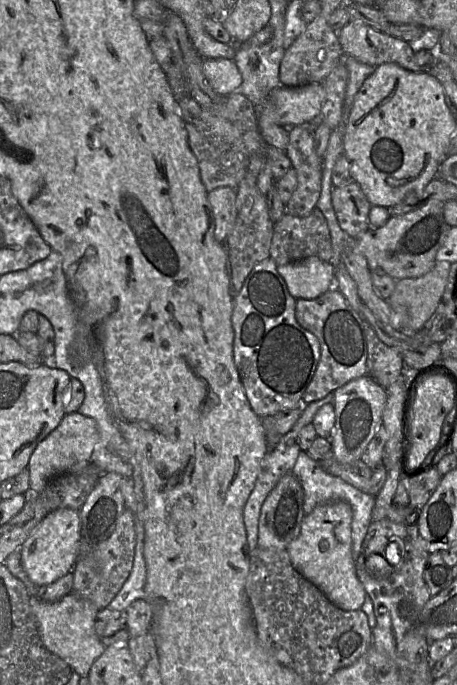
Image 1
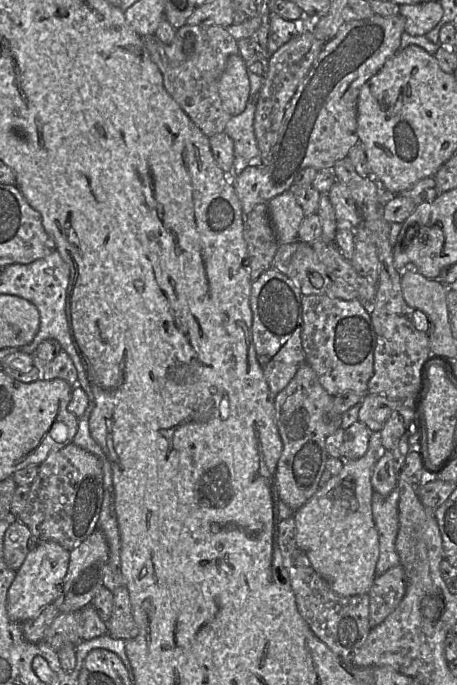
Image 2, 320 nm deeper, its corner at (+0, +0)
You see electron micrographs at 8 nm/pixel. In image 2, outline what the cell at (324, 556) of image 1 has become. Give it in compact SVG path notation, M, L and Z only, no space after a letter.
M372 433L367 452L357 460L344 460L339 474L328 482L294 513L296 544L309 558L314 570L329 584L331 589L342 596L368 594L376 578L379 558L379 536L372 514L373 467L383 452L380 433Z

